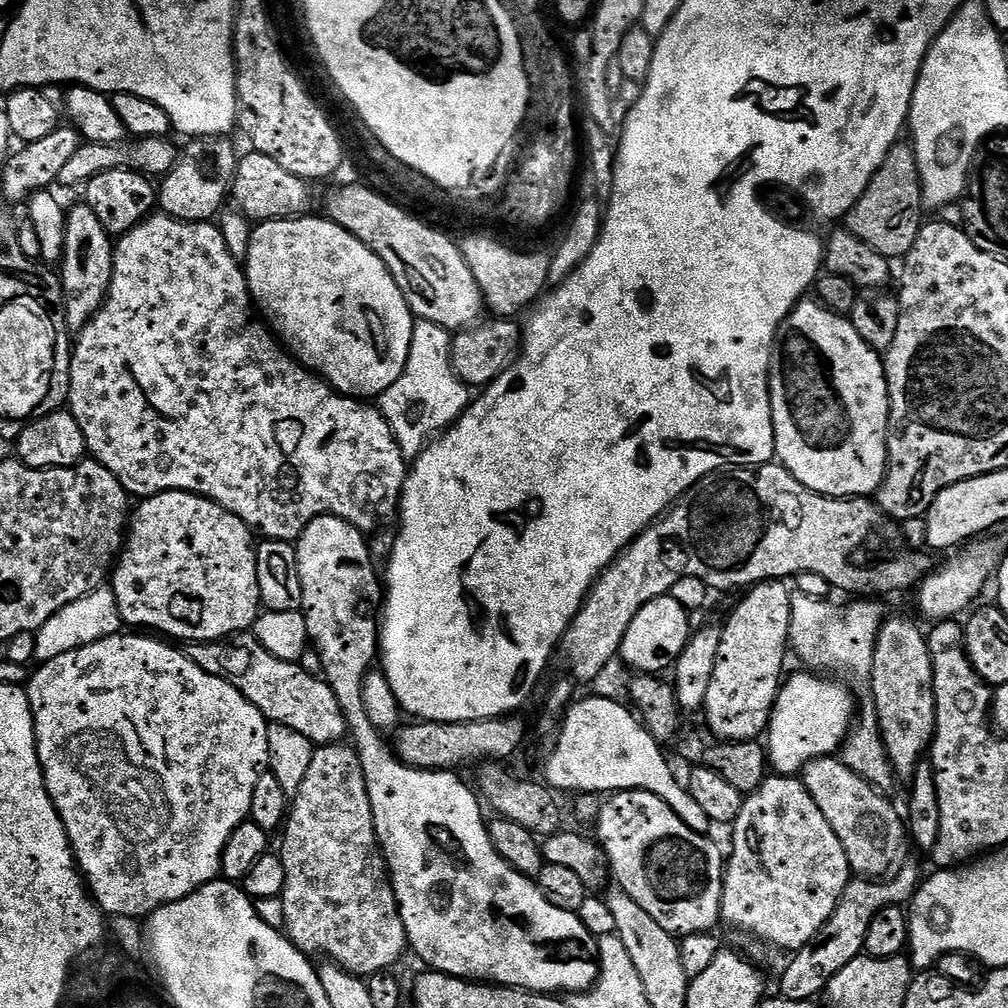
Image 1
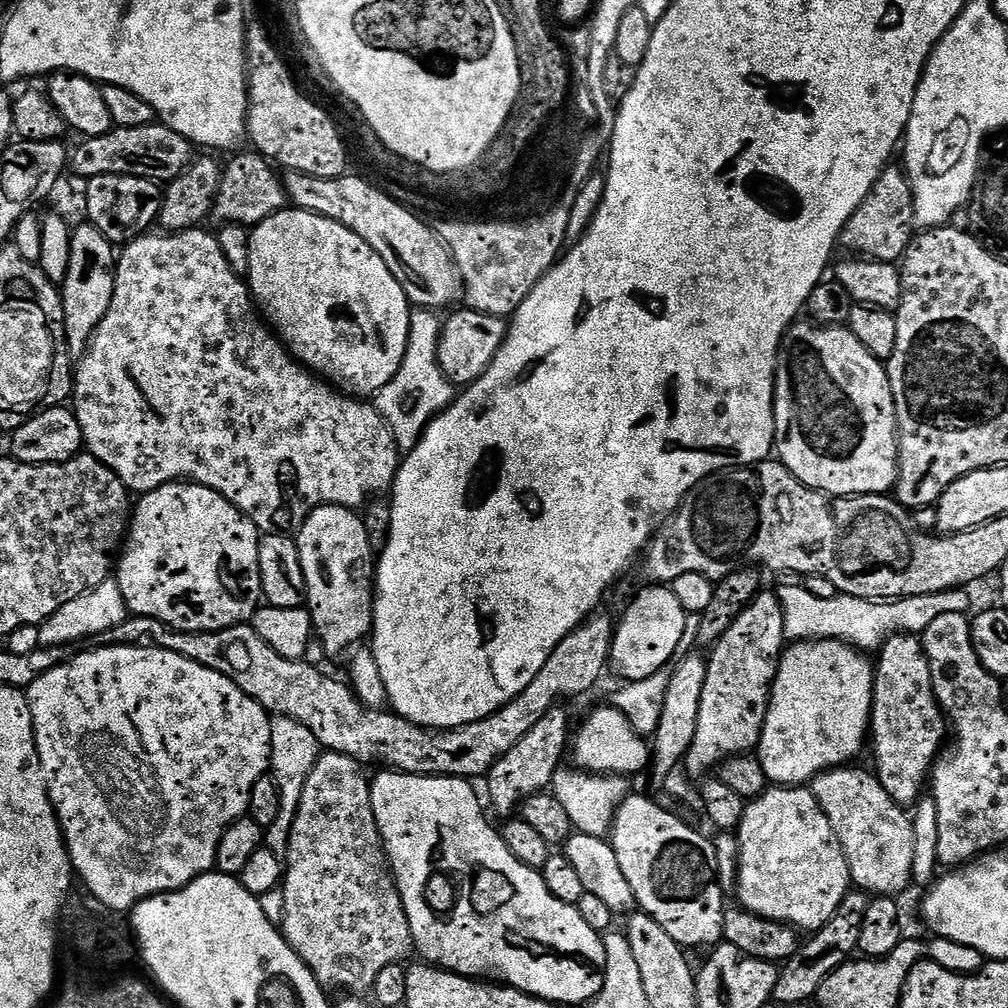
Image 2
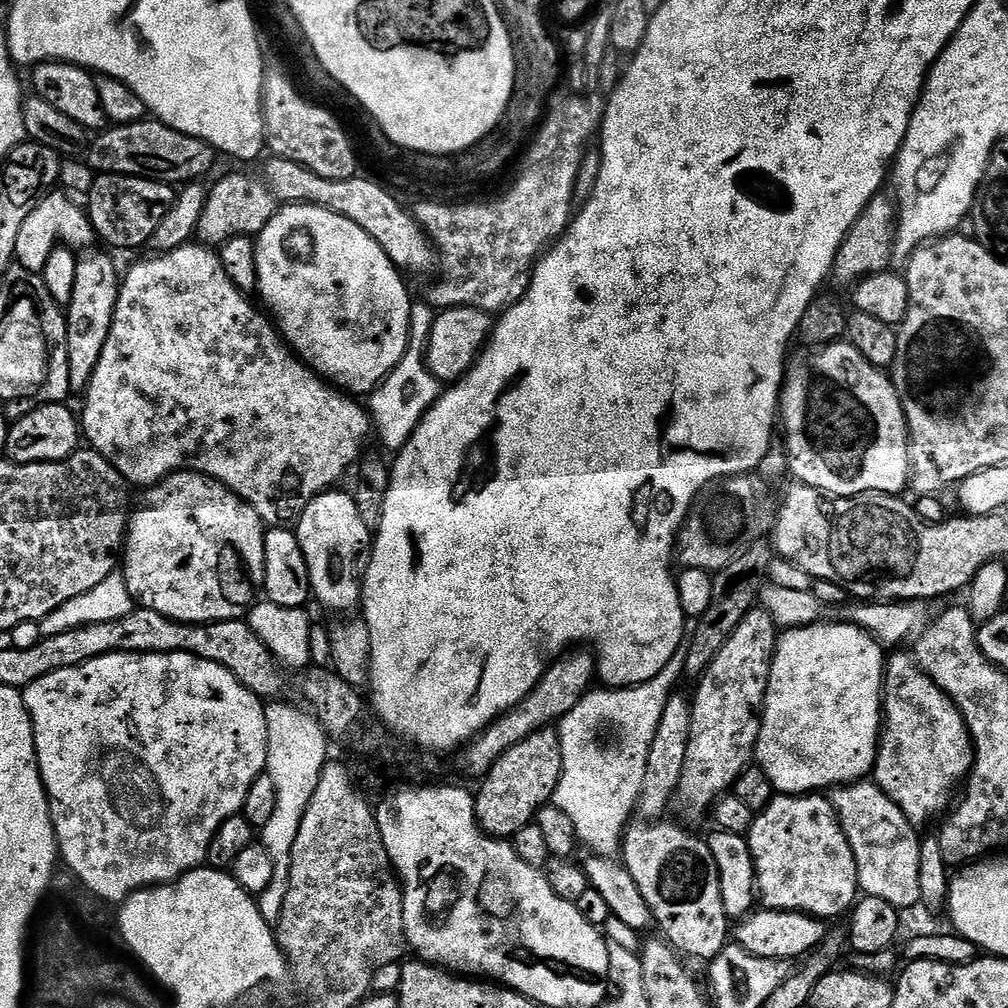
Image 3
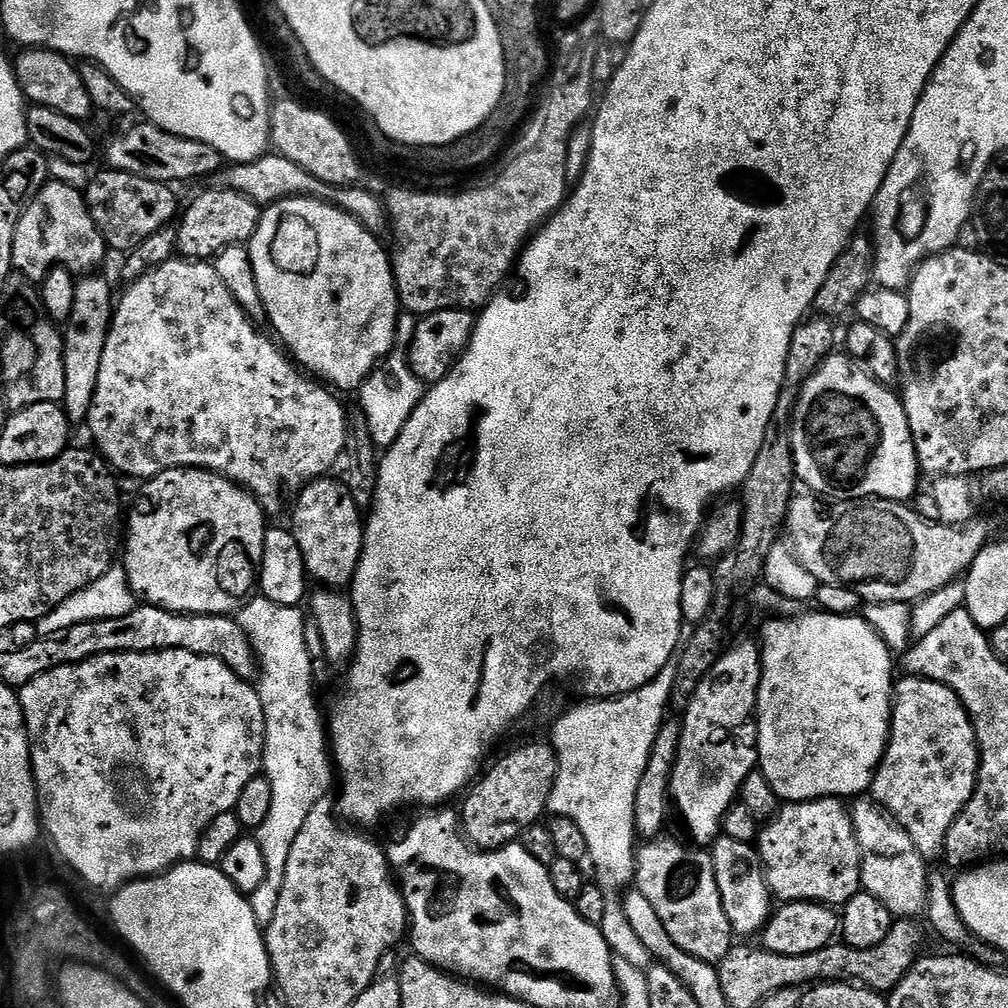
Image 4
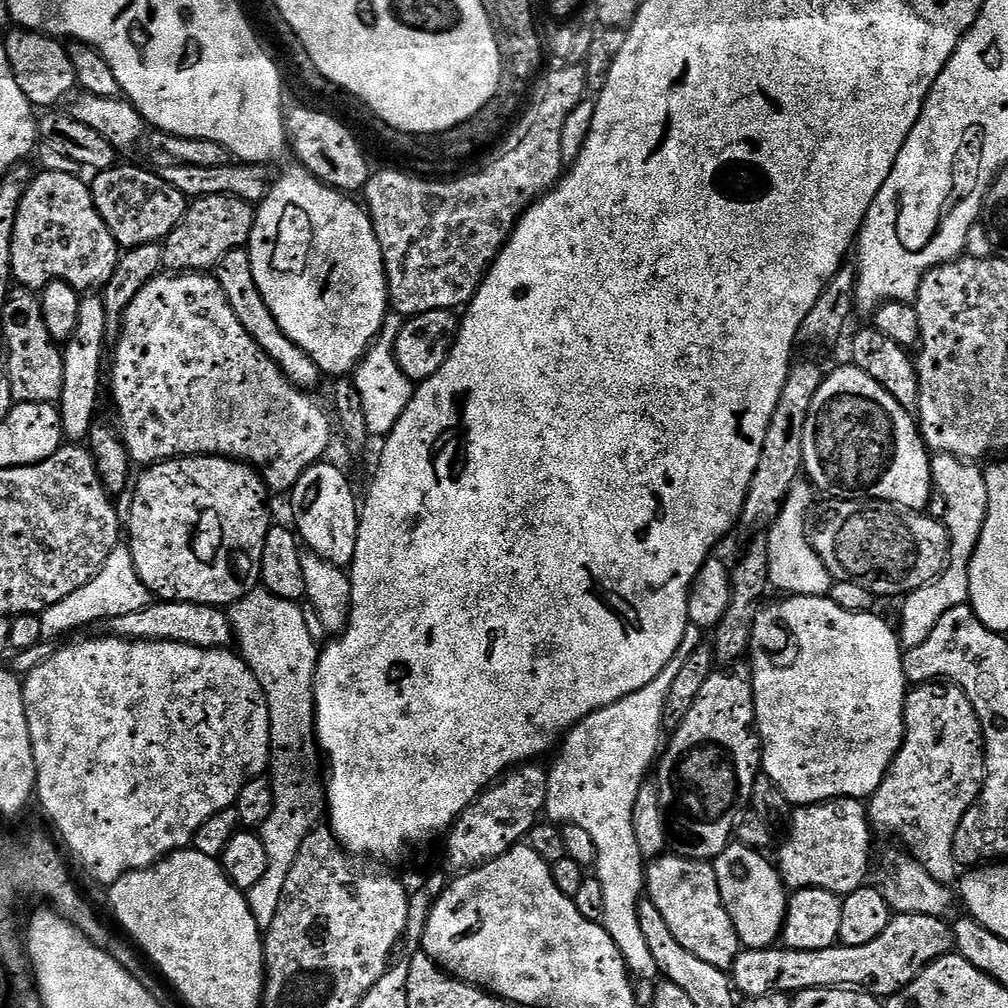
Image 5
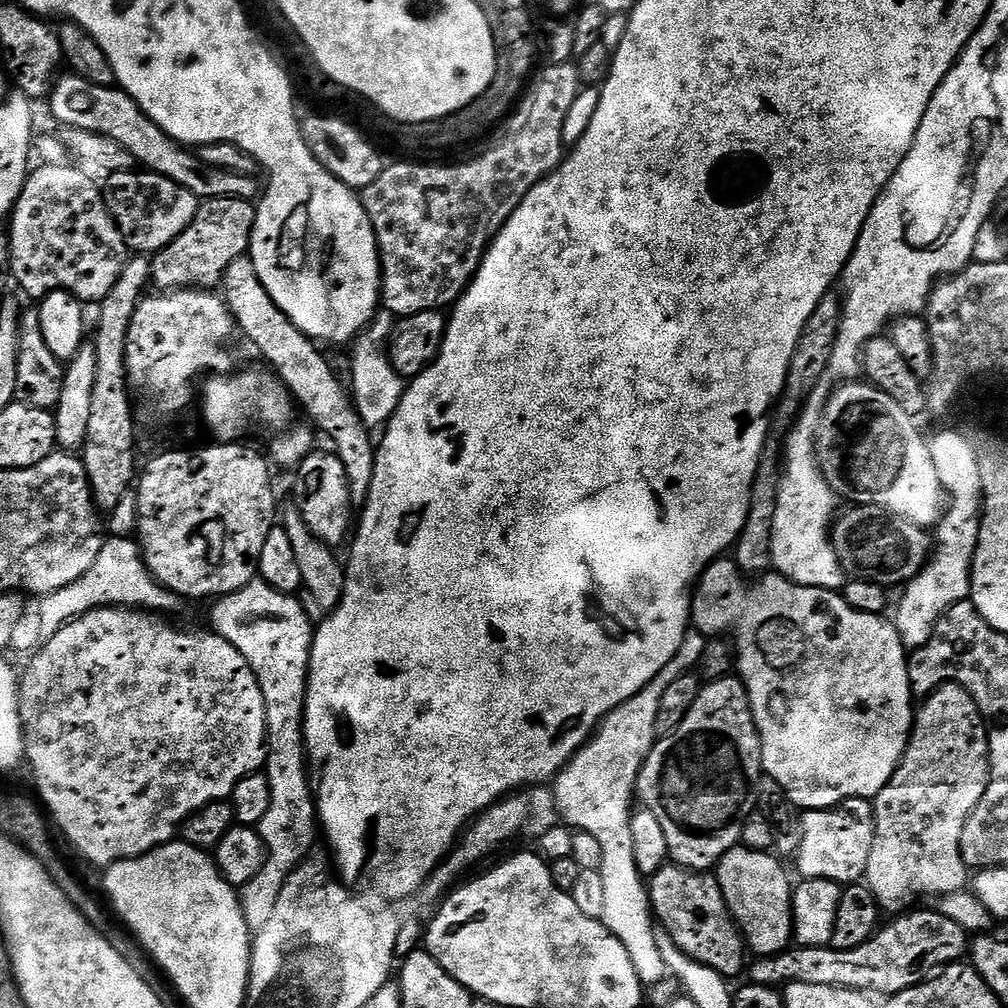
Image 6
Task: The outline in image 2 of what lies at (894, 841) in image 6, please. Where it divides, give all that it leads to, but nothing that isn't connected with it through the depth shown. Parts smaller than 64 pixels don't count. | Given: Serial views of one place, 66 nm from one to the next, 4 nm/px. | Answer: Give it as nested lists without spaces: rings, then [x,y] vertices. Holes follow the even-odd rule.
[[[915,635],[891,636],[879,649],[879,656],[880,661],[877,659],[874,664],[870,725],[871,739],[876,739],[874,771],[894,802],[912,806],[929,783],[932,769],[945,747],[944,739],[947,736],[949,739],[950,725],[934,694],[923,643]]]

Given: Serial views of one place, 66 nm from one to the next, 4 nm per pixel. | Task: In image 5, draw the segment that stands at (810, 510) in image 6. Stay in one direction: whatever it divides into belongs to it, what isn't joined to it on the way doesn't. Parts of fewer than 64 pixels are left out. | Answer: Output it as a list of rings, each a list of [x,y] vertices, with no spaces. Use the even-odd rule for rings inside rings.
[[[796,483],[784,505],[781,505],[780,517],[767,529],[766,539],[770,558],[768,582],[773,589],[777,588],[780,591],[777,593],[789,596],[828,596],[832,591],[834,583],[832,575],[826,570],[822,558],[818,558],[818,554],[812,549],[810,520],[808,524],[812,496],[814,497],[813,489],[807,483]]]

